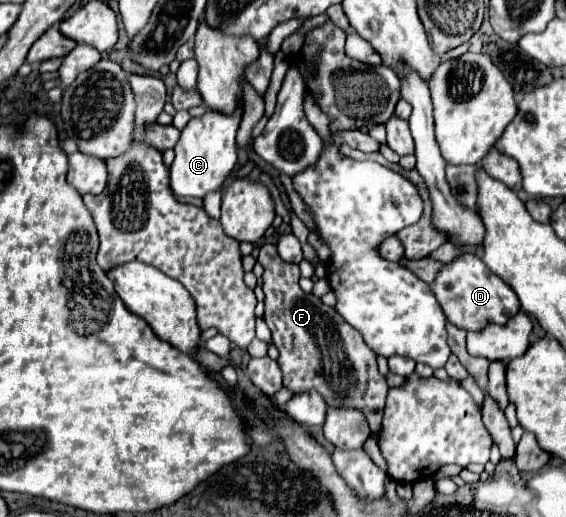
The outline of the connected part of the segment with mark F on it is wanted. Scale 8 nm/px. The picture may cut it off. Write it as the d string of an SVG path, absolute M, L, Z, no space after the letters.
M263 244L257 262L265 268L263 318L271 330L271 340L279 350L277 362L283 372L285 388L293 394L317 390L327 406L347 406L363 412L375 434L381 428L385 396L389 390L377 370L377 354L361 340L361 332L347 324L335 308L323 306L321 298L301 290L299 266L281 260L275 244Z

